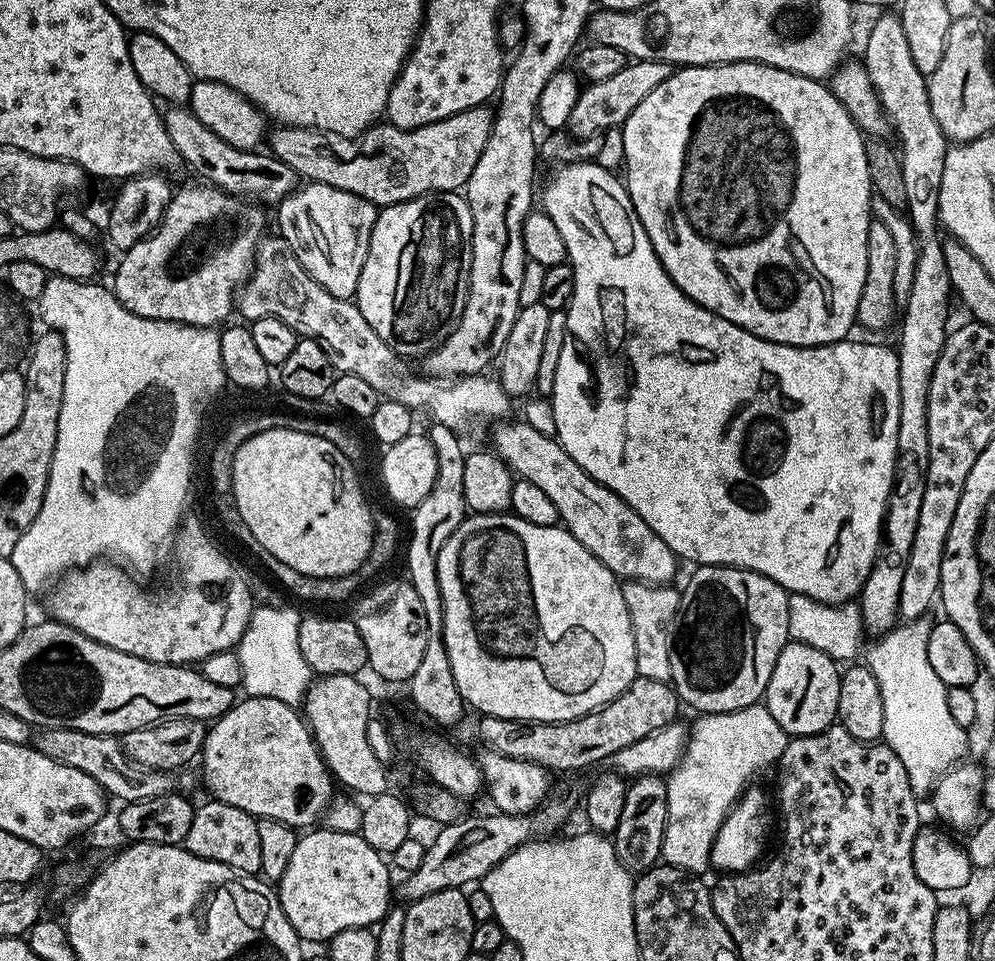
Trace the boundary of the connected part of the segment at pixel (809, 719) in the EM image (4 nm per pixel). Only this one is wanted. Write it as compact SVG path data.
M789 642L784 645L782 654L778 654L762 703L789 737L818 734L837 723L841 669L836 668L836 664L833 657L822 650L814 650L809 644Z

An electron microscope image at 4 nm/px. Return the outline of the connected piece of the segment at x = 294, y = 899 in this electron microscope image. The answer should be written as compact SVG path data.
M320 827L305 831L297 839L290 866L286 866L286 874L278 881L282 910L304 942L327 942L342 934L342 930L372 928L379 925L394 904L393 873L382 853L357 833Z

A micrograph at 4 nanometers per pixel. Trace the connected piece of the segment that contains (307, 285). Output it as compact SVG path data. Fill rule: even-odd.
M279 234L270 236L261 239L252 276L238 293L238 312L245 316L245 321L278 318L278 322L286 322L297 337L318 342L318 346L326 350L337 373L358 374L358 378L370 382L383 399L402 402L402 406L413 410L421 408L433 416L431 419L435 423L450 426L455 432L480 432L511 413L508 411L514 404L513 397L506 394L495 375L462 376L451 380L438 380L424 374L411 376L404 365L407 363L398 358L378 334L374 334L374 326L362 318L362 310L355 302L334 298L330 290L318 286L318 282L306 274L284 237Z

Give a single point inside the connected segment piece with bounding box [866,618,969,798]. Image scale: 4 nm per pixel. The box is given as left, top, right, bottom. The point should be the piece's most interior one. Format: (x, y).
(918, 726)

